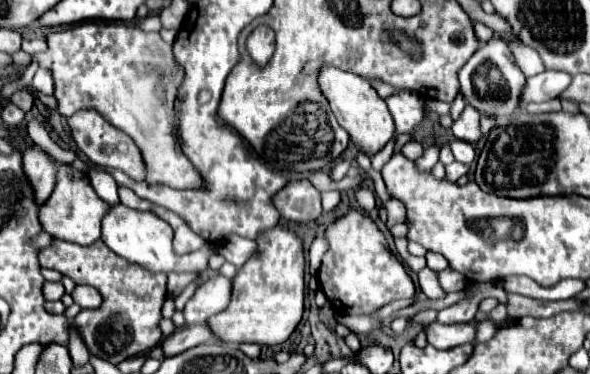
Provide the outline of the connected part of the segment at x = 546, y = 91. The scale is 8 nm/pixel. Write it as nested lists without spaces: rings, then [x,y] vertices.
[[[547,69],[535,77],[527,79],[527,87],[521,95],[521,105],[527,105],[531,101],[541,103],[541,101],[549,101],[559,97],[569,85],[571,85],[573,77],[565,71],[553,71]]]

